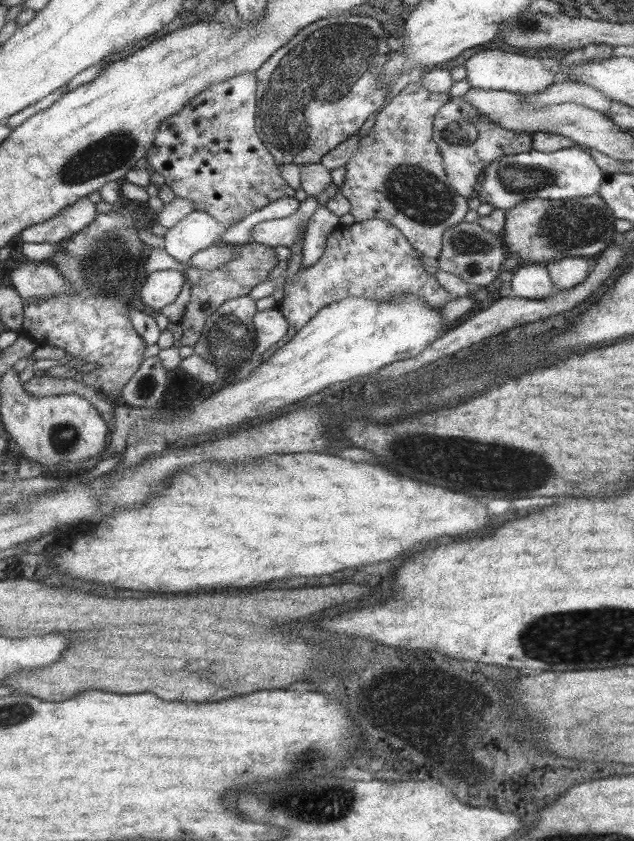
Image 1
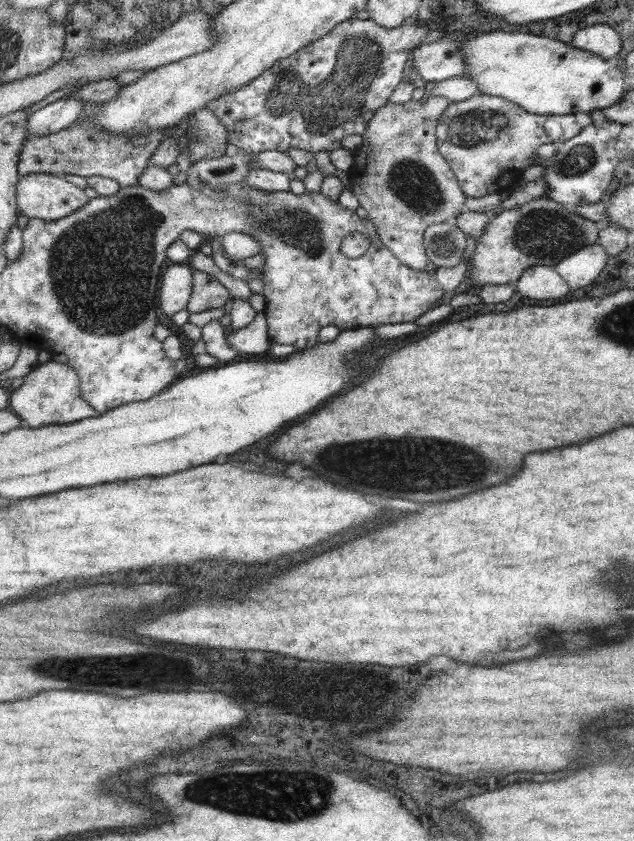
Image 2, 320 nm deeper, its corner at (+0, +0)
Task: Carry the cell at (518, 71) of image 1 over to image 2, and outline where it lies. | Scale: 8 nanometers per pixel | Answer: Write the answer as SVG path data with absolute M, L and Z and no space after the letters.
M452 38L421 43L411 53L411 68L423 82L439 82L452 76L464 76L465 63Z

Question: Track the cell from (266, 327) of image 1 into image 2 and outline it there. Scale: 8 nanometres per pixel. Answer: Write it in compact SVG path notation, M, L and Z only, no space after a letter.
M258 311L257 316L249 325L240 329L231 330L227 335L229 346L239 354L262 354L267 348L268 323L263 311Z

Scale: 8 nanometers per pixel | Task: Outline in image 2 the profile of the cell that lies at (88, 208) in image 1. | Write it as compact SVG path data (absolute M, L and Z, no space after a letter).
M45 173L21 176L17 198L21 214L46 221L68 217L91 200L83 189L67 182L63 176Z

